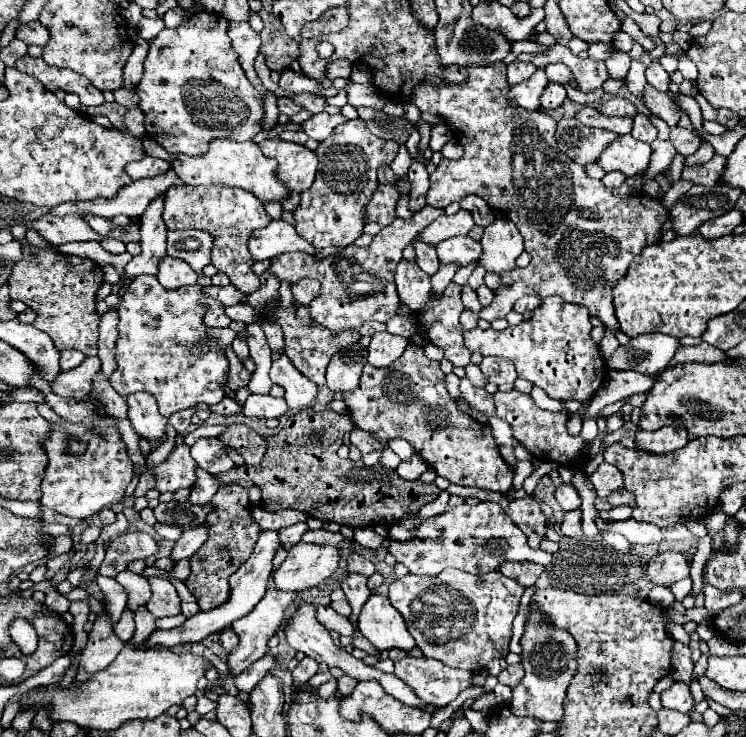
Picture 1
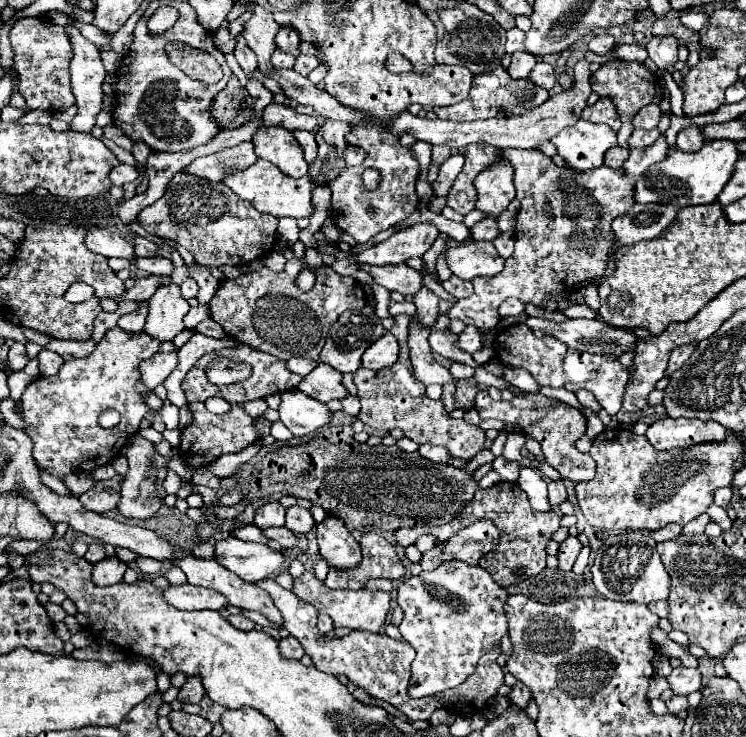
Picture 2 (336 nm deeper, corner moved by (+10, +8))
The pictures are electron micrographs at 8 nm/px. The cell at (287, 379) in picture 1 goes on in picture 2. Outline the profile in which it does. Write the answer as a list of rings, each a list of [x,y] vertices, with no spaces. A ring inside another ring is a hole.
[[[320,363],[308,377],[304,377],[304,381],[298,385],[298,391],[322,403],[328,403],[334,399],[340,401],[348,395],[346,387],[342,385],[342,373],[324,363]]]

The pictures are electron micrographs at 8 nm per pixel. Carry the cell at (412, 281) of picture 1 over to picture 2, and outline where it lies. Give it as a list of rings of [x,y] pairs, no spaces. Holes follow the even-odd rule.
[[[416,321],[410,323],[410,335],[408,335],[408,347],[410,347],[410,361],[414,367],[414,377],[424,385],[444,385],[452,383],[452,375],[448,369],[438,365],[432,357],[430,345],[428,345],[428,331],[422,329]]]

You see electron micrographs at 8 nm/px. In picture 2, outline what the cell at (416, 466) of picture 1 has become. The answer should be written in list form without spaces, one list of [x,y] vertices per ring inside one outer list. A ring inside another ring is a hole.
[[[420,445],[418,453],[430,459],[432,463],[448,463],[452,459],[452,455],[444,447],[438,447],[438,445]]]

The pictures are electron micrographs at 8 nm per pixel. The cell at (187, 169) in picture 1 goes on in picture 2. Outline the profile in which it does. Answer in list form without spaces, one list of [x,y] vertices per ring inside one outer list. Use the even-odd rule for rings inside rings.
[[[258,159],[252,167],[244,171],[234,171],[224,179],[224,185],[228,185],[240,199],[252,203],[260,213],[268,213],[274,217],[294,217],[294,219],[310,217],[314,213],[314,205],[310,201],[314,187],[312,179],[308,177],[292,179],[282,171],[278,171],[276,167],[272,167],[272,163],[266,163],[264,159]]]

